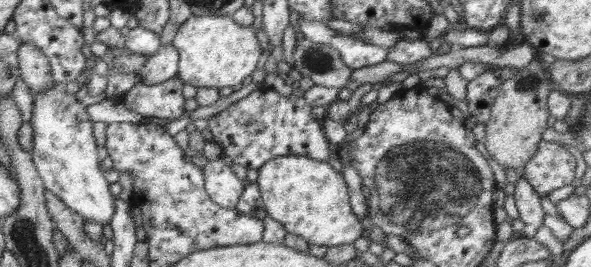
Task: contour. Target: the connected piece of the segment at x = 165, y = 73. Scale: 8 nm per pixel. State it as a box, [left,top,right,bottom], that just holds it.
[138,43,179,85]

